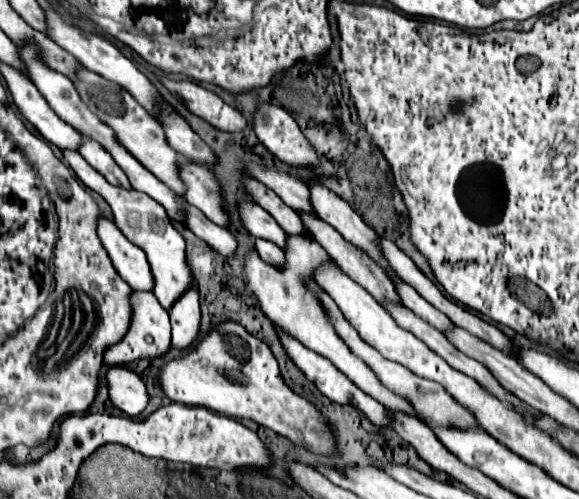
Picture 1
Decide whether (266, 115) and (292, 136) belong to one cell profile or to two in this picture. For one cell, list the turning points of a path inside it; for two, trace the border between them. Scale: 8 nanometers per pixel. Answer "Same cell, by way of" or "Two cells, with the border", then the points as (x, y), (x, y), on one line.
Same cell, by way of (287, 119)

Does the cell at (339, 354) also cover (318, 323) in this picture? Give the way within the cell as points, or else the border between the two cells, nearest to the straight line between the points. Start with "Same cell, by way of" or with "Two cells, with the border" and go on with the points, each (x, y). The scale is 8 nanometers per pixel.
Same cell, by way of (325, 339)

